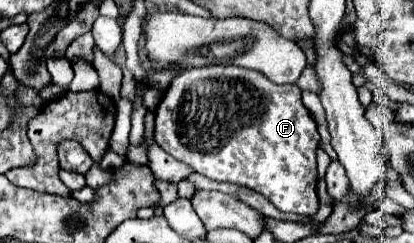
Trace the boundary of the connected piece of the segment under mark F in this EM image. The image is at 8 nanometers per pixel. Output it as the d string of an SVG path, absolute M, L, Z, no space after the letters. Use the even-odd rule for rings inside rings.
M235 65L183 69L179 77L175 77L175 83L169 85L155 111L155 141L165 153L191 165L197 173L215 181L249 187L267 197L283 213L315 215L319 209L315 191L315 151L319 145L319 131L313 113L303 105L301 91L295 89L295 85L277 85L259 71ZM229 123L253 125L241 127L229 137Z

